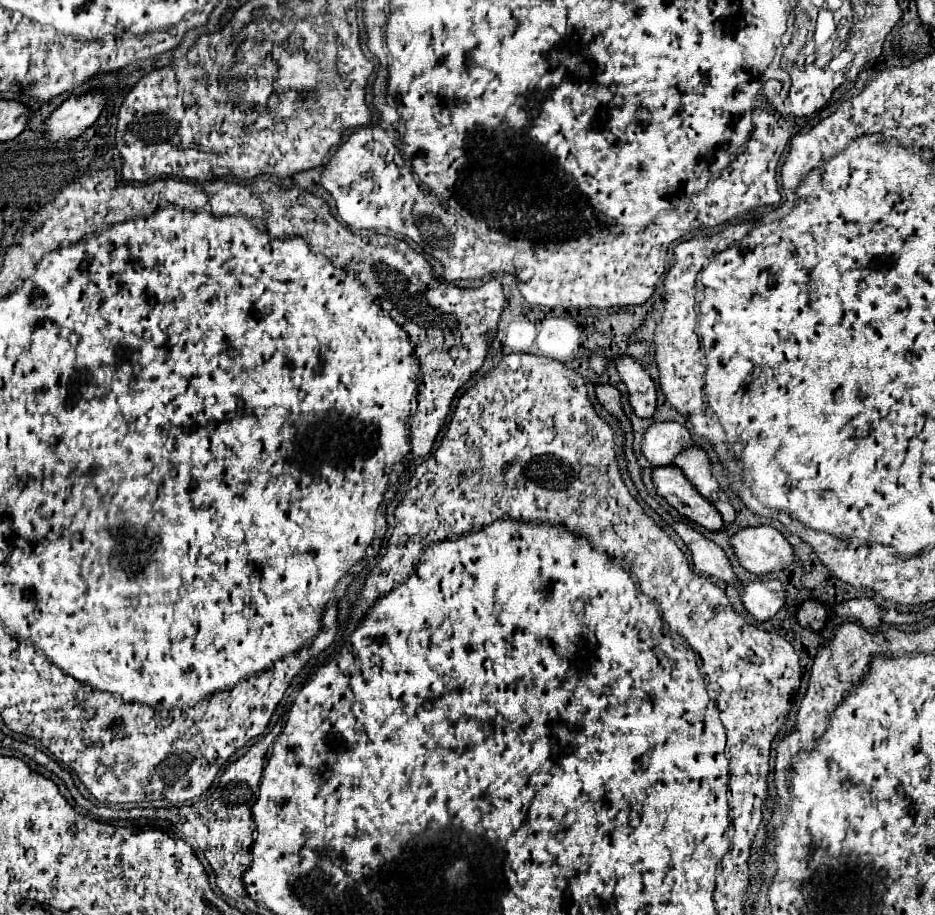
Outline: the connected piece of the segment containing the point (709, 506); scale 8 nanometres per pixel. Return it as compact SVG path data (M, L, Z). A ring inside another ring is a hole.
M653 467L653 485L657 495L661 495L669 505L673 505L687 519L703 525L709 531L719 531L723 527L723 519L713 503L697 493L695 487L687 481L677 467Z

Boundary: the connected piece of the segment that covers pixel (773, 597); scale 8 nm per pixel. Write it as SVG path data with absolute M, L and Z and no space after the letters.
M753 581L747 583L741 601L757 621L769 621L785 603L781 581Z

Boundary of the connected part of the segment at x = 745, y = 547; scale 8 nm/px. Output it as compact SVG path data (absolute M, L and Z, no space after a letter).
M771 525L739 529L729 537L729 545L741 567L757 575L785 569L795 559L793 547Z

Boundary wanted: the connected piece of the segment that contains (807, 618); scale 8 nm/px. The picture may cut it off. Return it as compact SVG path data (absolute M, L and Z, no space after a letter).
M807 599L797 609L797 623L811 631L821 631L827 621L827 607L815 599Z

